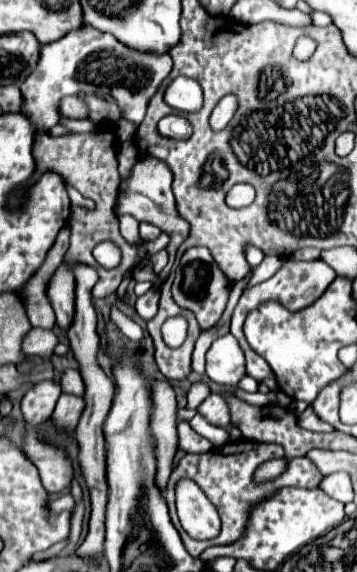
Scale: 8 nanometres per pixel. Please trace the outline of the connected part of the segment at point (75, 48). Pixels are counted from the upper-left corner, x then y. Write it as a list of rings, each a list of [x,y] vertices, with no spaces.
[[[91,26],[73,30],[57,42],[41,46],[37,68],[21,84],[23,96],[22,112],[26,114],[37,130],[46,129],[59,123],[58,104],[69,92],[97,92],[101,84],[93,82],[127,82],[127,120],[141,124],[145,118],[147,102],[157,92],[159,84],[167,78],[173,68],[169,54],[153,58],[153,54],[133,54],[133,50],[121,46],[111,34],[101,34]]]

